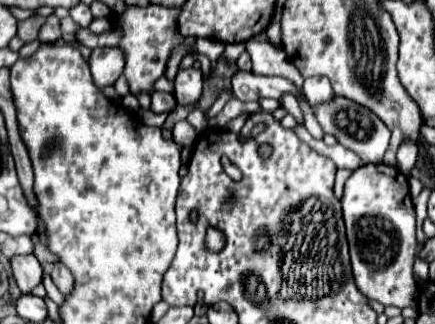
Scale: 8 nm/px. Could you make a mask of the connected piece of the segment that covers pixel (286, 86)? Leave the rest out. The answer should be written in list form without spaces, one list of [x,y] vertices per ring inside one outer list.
[[[237,72],[233,76],[233,96],[241,102],[251,102],[259,98],[275,98],[281,100],[283,94],[293,94],[299,98],[303,92],[287,78],[263,78],[253,76],[251,72]]]

